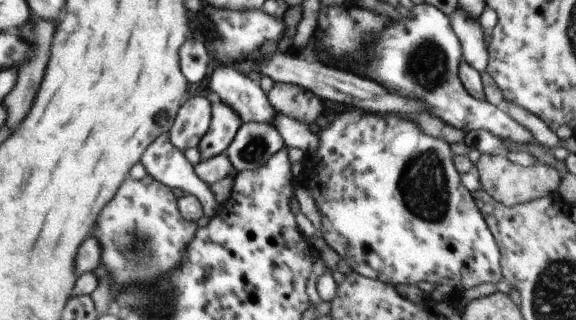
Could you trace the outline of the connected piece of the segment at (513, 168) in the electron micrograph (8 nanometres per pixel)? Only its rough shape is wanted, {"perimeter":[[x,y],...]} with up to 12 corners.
{"perimeter":[[480,154],[480,188],[509,208],[547,197],[555,168]]}

